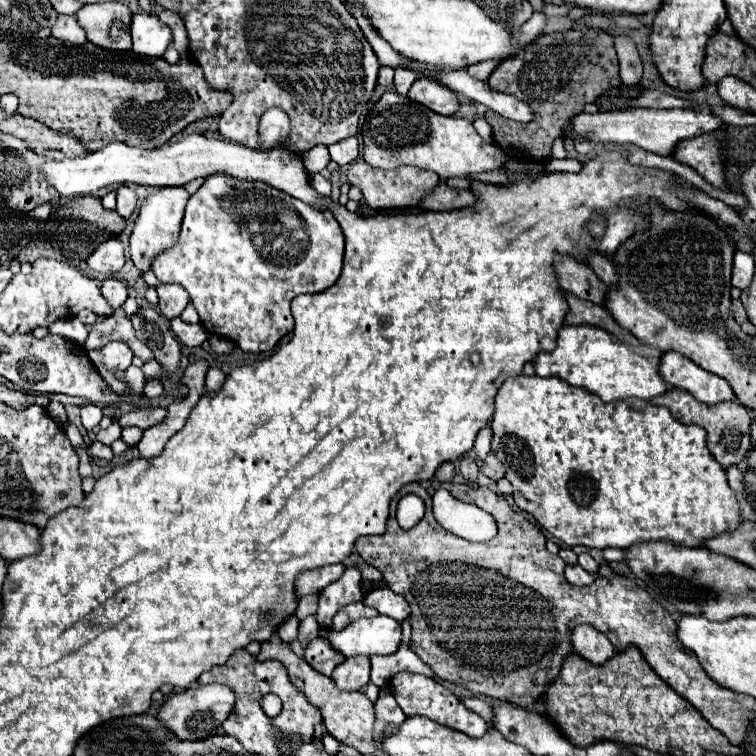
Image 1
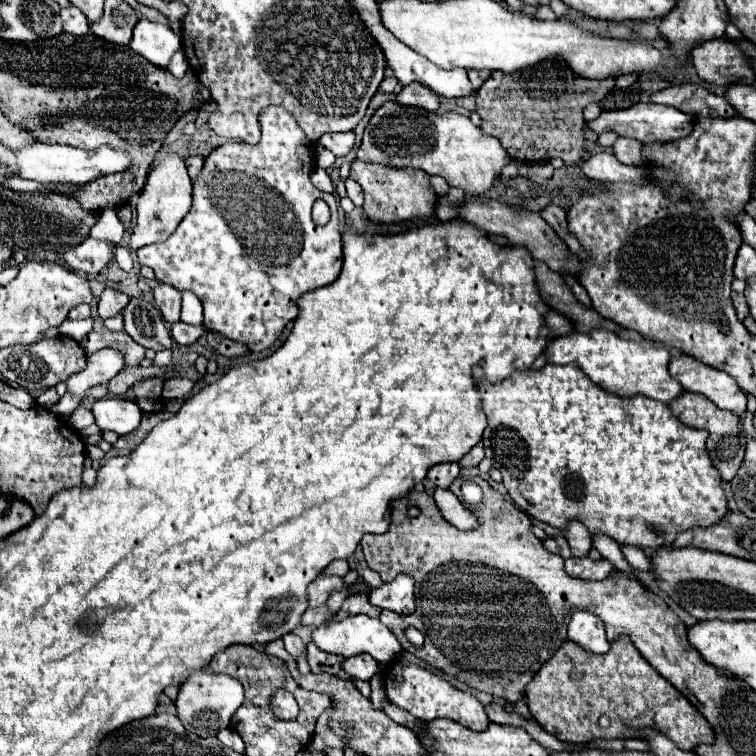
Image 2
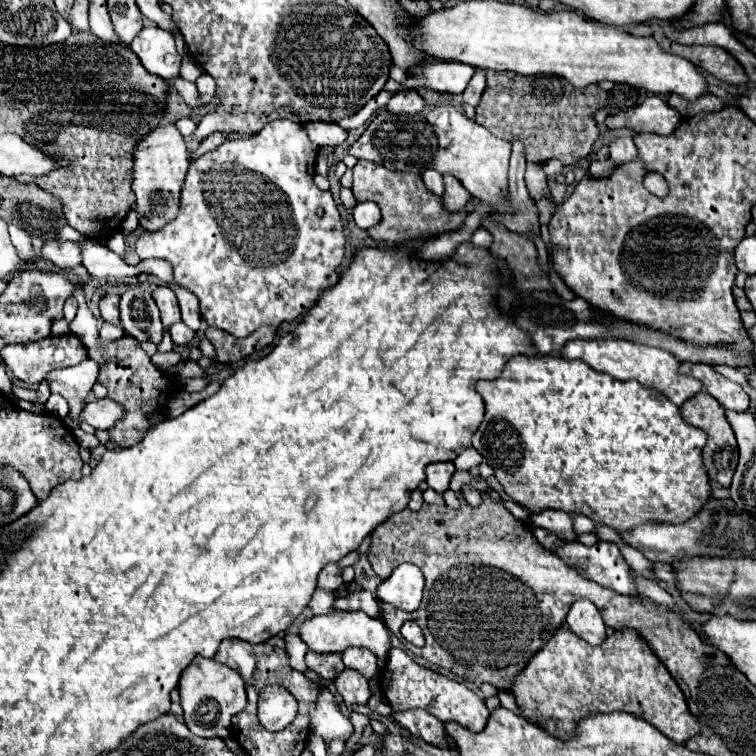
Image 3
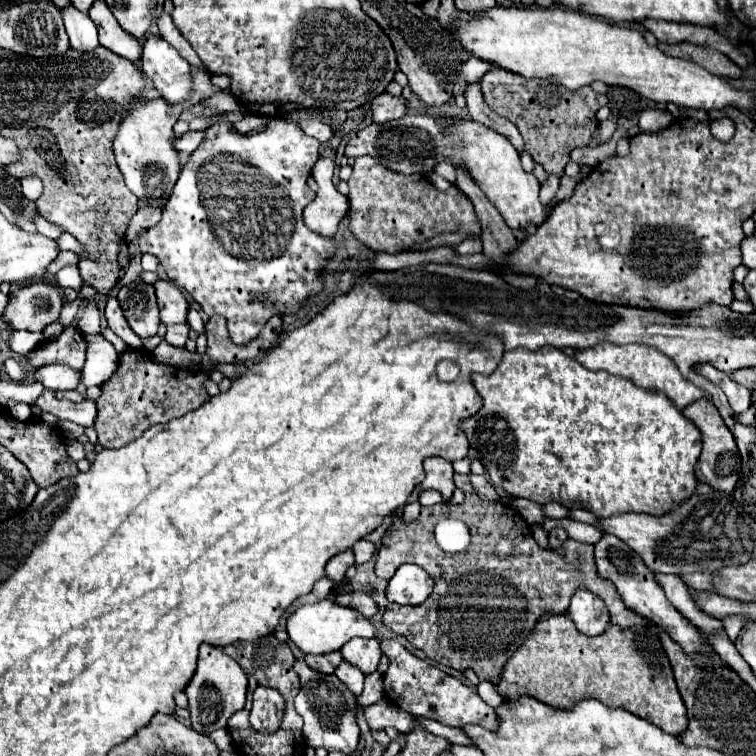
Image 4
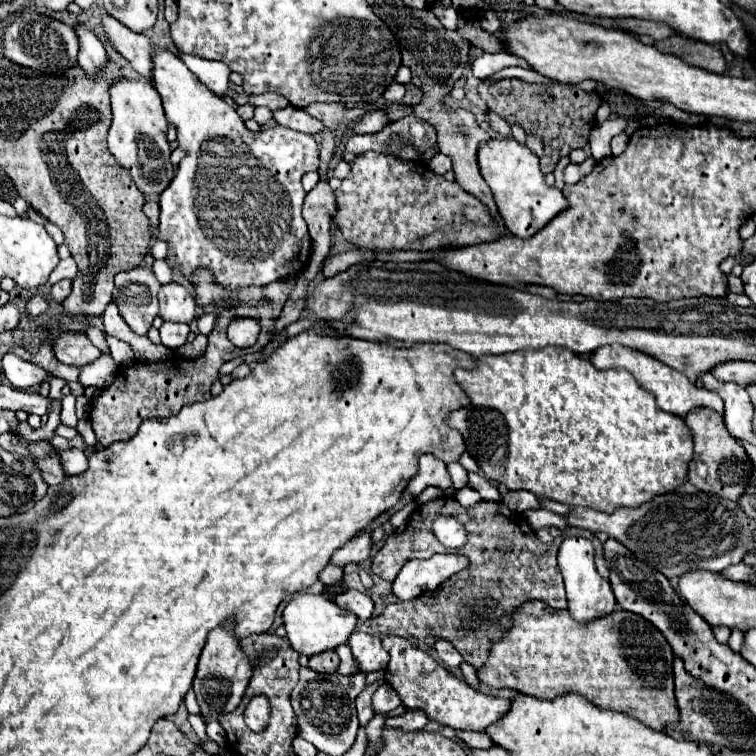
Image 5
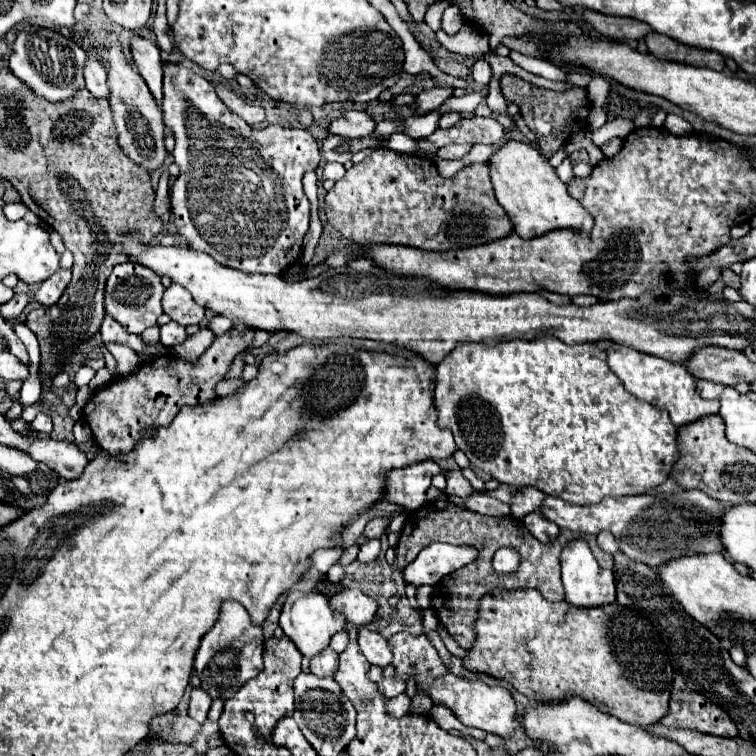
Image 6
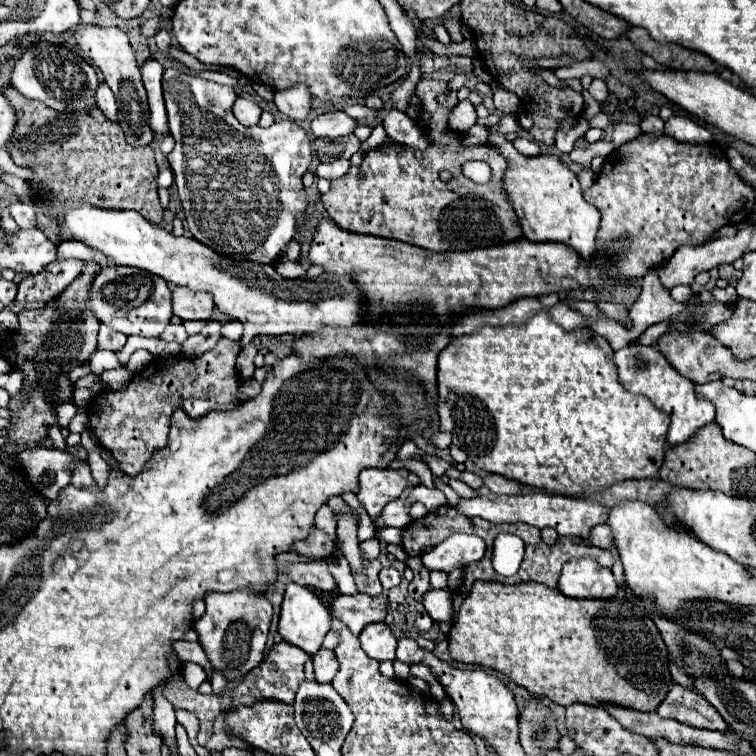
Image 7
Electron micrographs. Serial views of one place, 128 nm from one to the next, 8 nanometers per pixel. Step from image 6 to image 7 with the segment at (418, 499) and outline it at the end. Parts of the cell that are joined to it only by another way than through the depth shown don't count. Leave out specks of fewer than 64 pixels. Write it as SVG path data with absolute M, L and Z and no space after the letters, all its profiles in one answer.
M362 470L356 496L366 508L368 516L376 520L388 502L396 500L406 486L418 482L420 480L408 470Z

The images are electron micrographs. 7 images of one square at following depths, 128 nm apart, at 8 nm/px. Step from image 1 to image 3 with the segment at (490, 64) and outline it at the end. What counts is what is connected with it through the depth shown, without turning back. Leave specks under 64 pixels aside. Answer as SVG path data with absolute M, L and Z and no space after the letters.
M476 70L474 72L474 76L472 76L472 80L470 80L470 84L468 84L468 88L462 92L462 96L464 96L464 102L466 104L470 104L470 106L478 106L478 102L480 102L480 96L482 96L482 92L484 92L484 86L486 86L486 80L484 80L484 70Z

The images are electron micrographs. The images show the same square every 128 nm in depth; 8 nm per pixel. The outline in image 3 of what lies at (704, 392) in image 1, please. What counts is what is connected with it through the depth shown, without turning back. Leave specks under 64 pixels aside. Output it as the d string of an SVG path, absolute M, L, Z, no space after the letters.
M682 362L678 370L680 370L680 374L698 378L706 386L708 394L712 394L724 408L730 408L734 412L748 410L748 394L744 392L744 388L736 382L730 382L722 374L718 374L712 366Z

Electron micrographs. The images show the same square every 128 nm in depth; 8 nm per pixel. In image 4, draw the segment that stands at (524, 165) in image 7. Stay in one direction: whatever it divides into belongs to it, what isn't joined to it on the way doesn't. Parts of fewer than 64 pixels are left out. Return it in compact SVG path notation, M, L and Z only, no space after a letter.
M406 114L400 120L392 120L388 124L368 124L366 128L358 130L350 142L346 144L346 156L356 158L362 154L370 156L382 156L382 164L394 172L402 174L432 174L434 164L440 160L450 160L452 164L464 162L464 166L470 170L472 178L478 182L482 192L490 198L490 202L500 210L506 224L514 230L526 230L530 224L540 226L546 216L548 208L540 202L538 190L540 184L532 172L526 172L520 164L518 150L500 134L494 130L476 124L474 120L456 120L450 126L452 132L448 136L440 132L440 126L436 118L424 116L424 114Z

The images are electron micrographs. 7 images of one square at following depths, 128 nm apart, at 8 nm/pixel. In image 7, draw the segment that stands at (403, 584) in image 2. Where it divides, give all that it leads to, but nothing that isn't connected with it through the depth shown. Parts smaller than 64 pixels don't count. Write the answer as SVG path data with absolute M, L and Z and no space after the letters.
M452 534L426 554L422 554L422 562L428 570L444 570L450 572L454 568L468 566L484 558L486 544L476 534Z

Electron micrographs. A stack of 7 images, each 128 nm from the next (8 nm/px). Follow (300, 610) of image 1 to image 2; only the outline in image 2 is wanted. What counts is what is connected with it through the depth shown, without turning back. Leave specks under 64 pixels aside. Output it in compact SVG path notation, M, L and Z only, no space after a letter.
M320 576L318 580L314 580L308 586L308 602L310 602L310 606L324 604L328 600L328 596L334 590L340 590L340 588L344 588L344 580L340 576Z

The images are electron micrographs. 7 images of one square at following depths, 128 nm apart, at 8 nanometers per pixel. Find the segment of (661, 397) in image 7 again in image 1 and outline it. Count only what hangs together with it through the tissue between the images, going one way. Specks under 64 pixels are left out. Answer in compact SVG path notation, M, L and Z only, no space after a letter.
M562 326L556 348L552 352L540 352L534 358L534 366L538 376L560 376L568 384L582 386L598 394L604 402L616 402L624 398L654 400L668 390L668 384L658 372L660 356L662 350L658 348L648 344L624 344L616 336L596 326Z

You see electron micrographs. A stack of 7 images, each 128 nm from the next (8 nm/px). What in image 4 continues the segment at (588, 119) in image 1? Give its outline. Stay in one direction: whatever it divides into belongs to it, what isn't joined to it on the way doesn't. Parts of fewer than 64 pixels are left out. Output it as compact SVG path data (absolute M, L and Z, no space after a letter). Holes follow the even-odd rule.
M648 108L640 114L640 130L642 132L658 132L672 122L672 114L660 108ZM607 119L600 122L597 128L598 131L598 144L604 144L610 136L613 135L617 129L617 122L611 119Z

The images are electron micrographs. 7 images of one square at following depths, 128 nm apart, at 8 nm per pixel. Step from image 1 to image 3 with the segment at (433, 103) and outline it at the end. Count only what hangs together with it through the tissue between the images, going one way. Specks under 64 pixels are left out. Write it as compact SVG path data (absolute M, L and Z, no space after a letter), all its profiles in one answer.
M400 90L388 100L386 110L392 114L418 114L424 106L426 104L416 90Z

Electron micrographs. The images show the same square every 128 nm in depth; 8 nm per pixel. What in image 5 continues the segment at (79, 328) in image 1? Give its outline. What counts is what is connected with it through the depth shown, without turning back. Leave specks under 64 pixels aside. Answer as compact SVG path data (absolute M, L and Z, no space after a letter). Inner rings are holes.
M72 256L66 258L66 260L60 260L56 270L49 276L48 281L51 284L55 284L62 280L62 278L74 278L77 275L78 268L77 264ZM102 354L96 362L90 362L82 368L82 374L78 378L78 382L82 386L94 386L98 390L106 388L108 384L112 384L112 380L116 378L118 374L118 366L114 364L112 356L106 356Z

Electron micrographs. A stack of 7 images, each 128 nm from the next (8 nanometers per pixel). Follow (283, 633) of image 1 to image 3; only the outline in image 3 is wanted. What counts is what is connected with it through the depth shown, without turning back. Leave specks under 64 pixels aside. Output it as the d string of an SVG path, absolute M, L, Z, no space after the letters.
M286 634L284 636L284 640L288 642L286 644L286 652L288 652L288 656L290 656L290 666L294 668L294 670L298 670L298 672L306 672L308 668L306 668L306 662L304 662L304 654L308 652L308 648L306 648L306 644L300 640L300 636L296 636L296 634Z

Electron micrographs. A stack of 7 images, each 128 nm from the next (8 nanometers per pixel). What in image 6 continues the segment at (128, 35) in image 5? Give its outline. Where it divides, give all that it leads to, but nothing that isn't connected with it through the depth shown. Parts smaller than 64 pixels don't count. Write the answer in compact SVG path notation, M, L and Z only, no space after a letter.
M132 38L130 48L132 48L132 58L138 66L140 76L146 80L158 106L162 106L162 68L164 64L160 60L158 46L146 38Z

